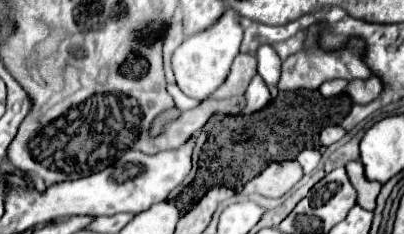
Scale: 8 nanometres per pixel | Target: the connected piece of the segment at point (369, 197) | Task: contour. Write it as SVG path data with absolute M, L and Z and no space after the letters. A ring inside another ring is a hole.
M349 161L345 165L345 169L347 169L351 185L357 191L357 205L361 205L365 211L373 211L375 209L375 199L381 191L381 183L365 181L365 175L361 175L361 163L359 161Z

